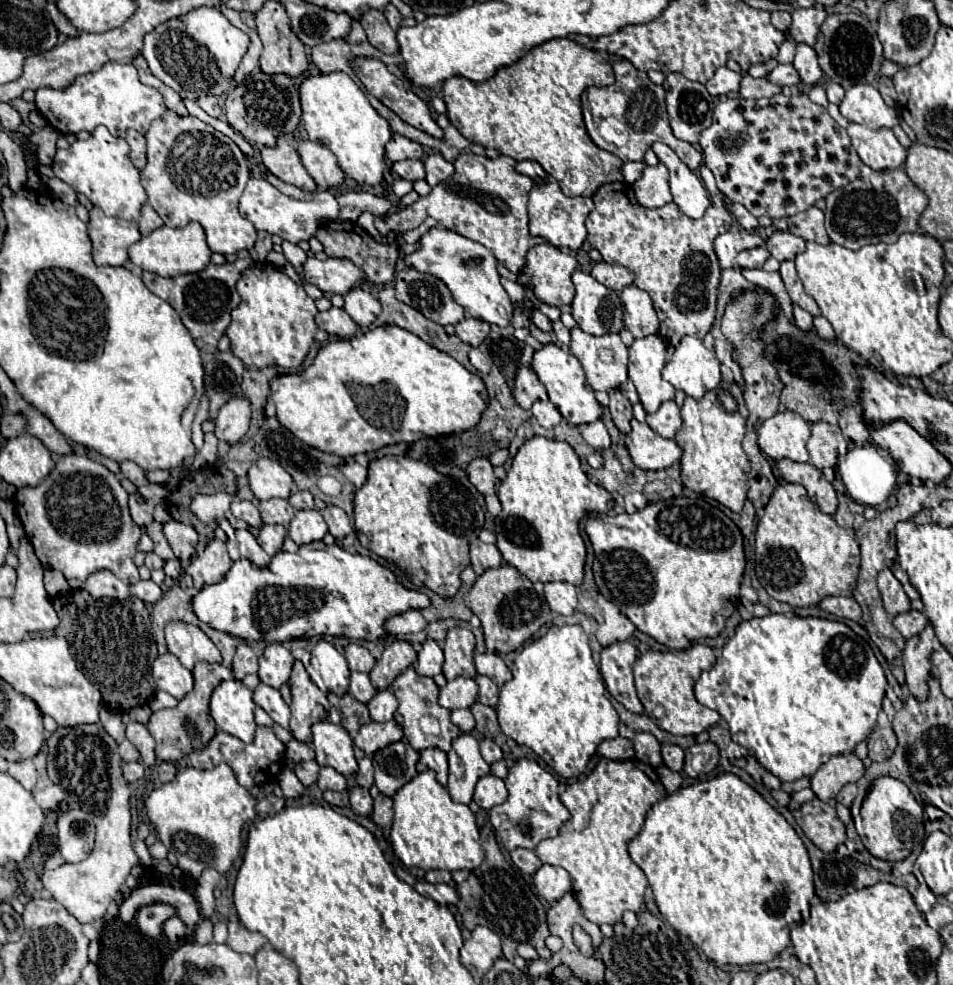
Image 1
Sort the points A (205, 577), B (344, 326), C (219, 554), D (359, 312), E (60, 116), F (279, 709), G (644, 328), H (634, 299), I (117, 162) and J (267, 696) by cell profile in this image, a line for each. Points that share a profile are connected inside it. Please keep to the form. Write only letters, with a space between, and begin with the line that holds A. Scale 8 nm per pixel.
A C
B
D
E
F J
G H
I

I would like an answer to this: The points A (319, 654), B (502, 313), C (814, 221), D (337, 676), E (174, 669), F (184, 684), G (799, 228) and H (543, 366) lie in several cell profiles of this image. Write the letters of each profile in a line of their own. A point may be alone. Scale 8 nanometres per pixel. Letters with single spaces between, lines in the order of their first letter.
A D
B
C G
E F
H

